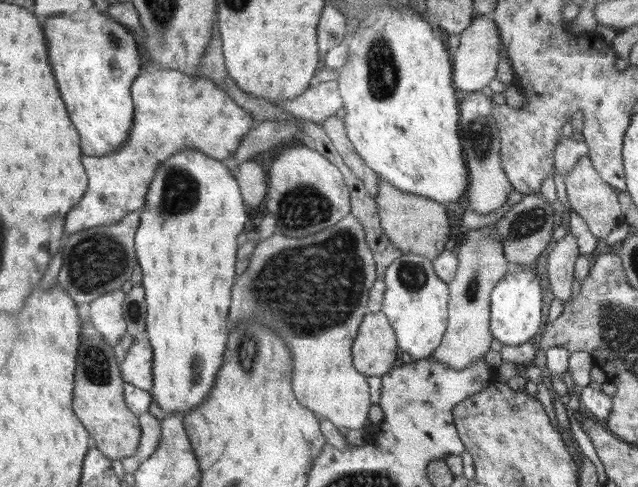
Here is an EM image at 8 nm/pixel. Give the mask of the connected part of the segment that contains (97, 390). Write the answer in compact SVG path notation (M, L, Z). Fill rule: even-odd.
M84 318L80 331L80 346L74 370L73 411L85 426L93 445L110 460L133 455L141 439L139 418L125 403L123 383L115 352L99 330Z

